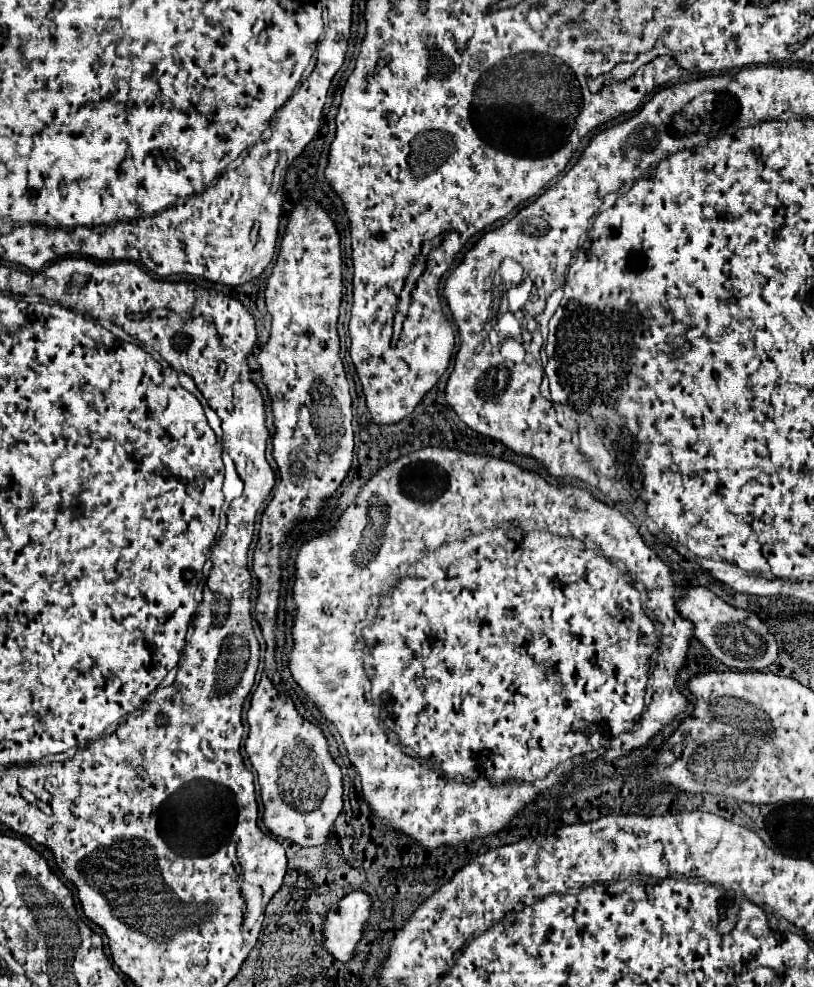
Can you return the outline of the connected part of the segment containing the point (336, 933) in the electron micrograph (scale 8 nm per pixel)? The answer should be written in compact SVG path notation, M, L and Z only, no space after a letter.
M362 890L344 894L322 922L324 948L340 962L350 962L370 916L370 896Z

